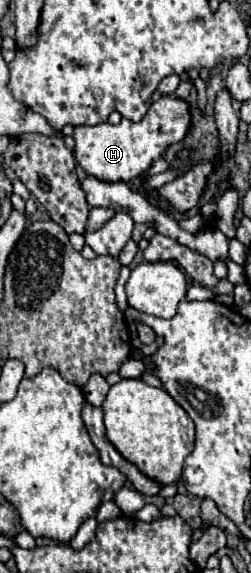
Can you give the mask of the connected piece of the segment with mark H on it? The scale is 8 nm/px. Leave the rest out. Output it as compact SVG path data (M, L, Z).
M164 95L150 105L148 113L138 123L122 119L118 125L110 125L110 123L100 123L92 127L78 125L74 131L74 139L76 139L74 157L90 177L110 183L112 181L130 183L138 179L142 173L146 173L152 161L162 157L168 145L182 141L188 131L188 125L190 125L188 103Z

